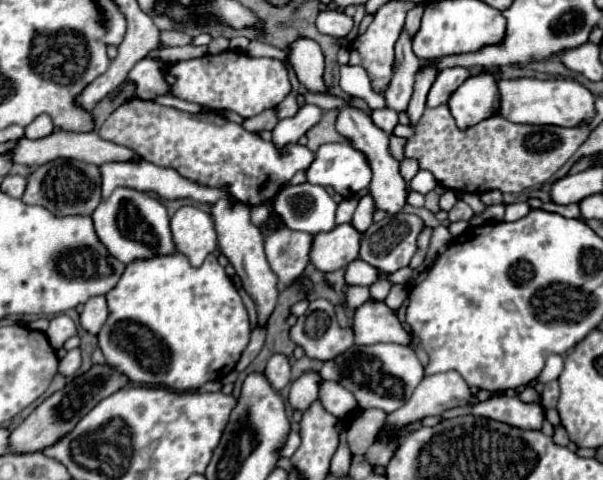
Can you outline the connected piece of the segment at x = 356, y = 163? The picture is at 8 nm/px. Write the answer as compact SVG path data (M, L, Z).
M325 143L315 151L313 163L305 169L309 183L333 187L343 197L353 197L371 181L365 155L345 143Z

